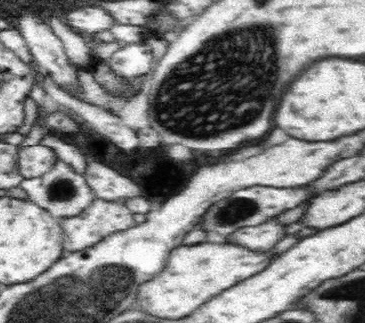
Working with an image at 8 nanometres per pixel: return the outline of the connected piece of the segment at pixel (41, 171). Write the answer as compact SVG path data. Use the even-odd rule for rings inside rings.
M42 142L33 146L19 146L20 174L25 179L50 174L58 161L60 160L56 151Z

